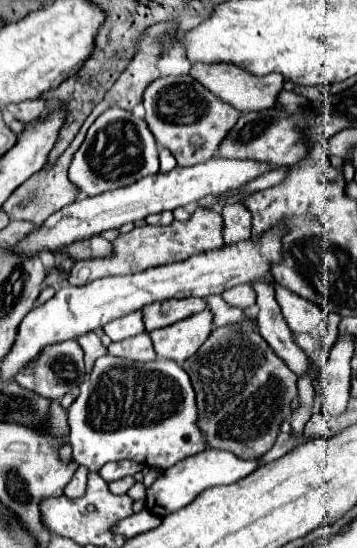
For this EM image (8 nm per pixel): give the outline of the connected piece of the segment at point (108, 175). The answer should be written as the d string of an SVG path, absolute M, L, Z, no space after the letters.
M108 109L88 129L88 135L76 151L70 165L70 181L94 197L110 189L126 187L138 179L158 173L158 147L144 119L136 119L130 111Z

